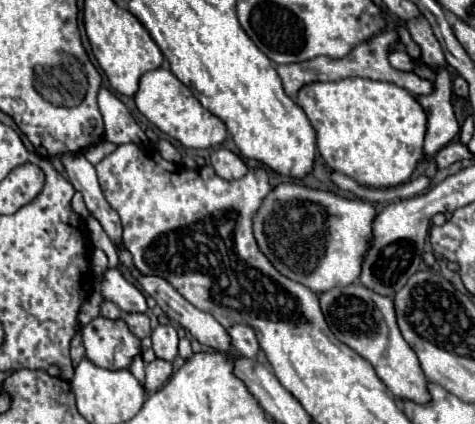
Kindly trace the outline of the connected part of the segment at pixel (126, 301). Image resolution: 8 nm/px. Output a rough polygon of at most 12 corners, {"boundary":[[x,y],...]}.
{"boundary":[[117,268],[85,300],[79,326],[97,318],[105,300],[121,312],[145,312],[145,296]]}

